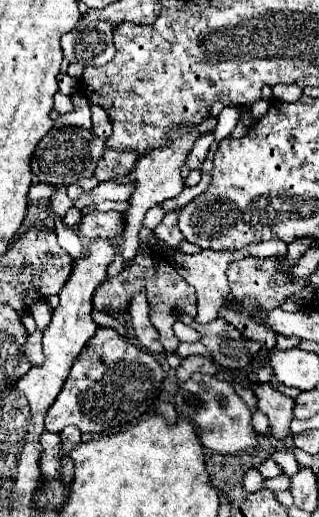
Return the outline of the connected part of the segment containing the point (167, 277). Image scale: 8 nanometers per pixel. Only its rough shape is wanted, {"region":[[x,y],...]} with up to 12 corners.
{"region":[[138,253],[94,291],[94,309],[126,317],[146,293],[150,321],[176,351],[172,305],[196,315],[194,287],[162,253]]}

